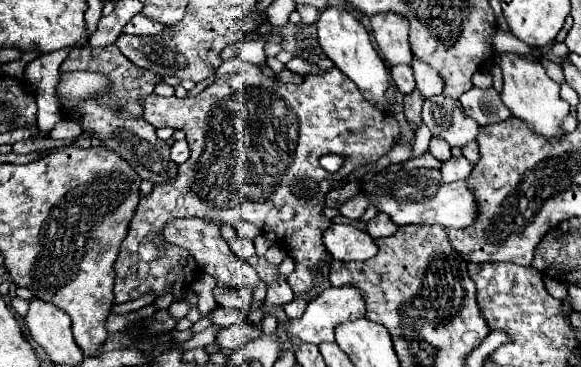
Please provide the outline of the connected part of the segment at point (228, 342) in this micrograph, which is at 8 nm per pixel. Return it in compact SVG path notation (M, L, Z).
M242 322L242 324L236 324L236 326L228 326L228 328L222 328L218 332L218 338L216 342L222 346L222 348L230 348L230 350L236 350L236 348L244 348L244 344L248 340L256 340L256 336L260 336L262 330L258 326L252 326L248 322Z

